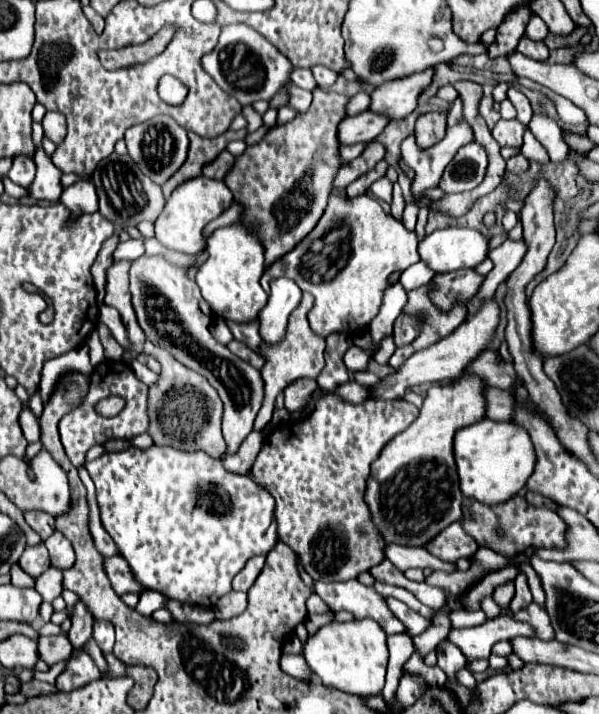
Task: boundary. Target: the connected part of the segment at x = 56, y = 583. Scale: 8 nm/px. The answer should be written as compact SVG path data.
M50 567L36 579L36 591L42 593L44 601L54 601L62 593L62 571Z

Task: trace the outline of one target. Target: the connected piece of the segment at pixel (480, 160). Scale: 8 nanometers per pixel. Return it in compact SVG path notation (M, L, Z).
M472 141L464 145L456 153L452 163L446 167L440 181L440 189L444 189L446 193L460 193L478 187L484 179L486 165L488 165L488 155L480 143Z

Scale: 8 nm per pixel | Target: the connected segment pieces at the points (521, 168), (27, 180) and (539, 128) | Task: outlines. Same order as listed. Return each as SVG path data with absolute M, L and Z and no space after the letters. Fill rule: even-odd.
M514 155L514 157L510 157L508 159L508 165L506 165L506 171L510 171L510 173L524 173L524 171L528 171L528 167L530 167L530 163L528 163L528 159L524 157L524 155Z
M18 155L18 157L14 157L14 163L12 163L12 169L8 171L8 177L16 185L28 187L34 181L34 175L36 175L34 157L30 157L30 155Z
M538 109L532 115L532 119L528 123L528 129L546 147L546 151L550 155L550 161L556 163L556 161L568 159L568 151L570 149L562 141L562 129L560 129L560 125L544 109Z

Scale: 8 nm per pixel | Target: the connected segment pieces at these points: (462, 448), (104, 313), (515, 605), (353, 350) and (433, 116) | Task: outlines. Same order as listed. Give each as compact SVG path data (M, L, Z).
M482 419L470 427L456 431L454 435L454 461L460 477L460 491L466 499L480 501L484 505L500 505L516 497L518 491L526 485L526 479L534 471L534 449L528 433L508 423L496 423Z
M100 305L98 321L100 321L100 323L104 323L104 325L110 329L110 333L114 335L114 339L116 339L122 347L128 347L126 329L124 329L124 325L122 325L120 315L118 315L118 311L116 311L116 309L112 309L112 307L108 307L108 305Z
M518 573L518 577L516 577L516 595L510 603L510 611L518 613L524 607L528 607L528 603L532 603L532 595L530 595L530 589L528 589L528 579L526 579L524 573Z
M352 345L346 353L344 353L344 363L348 371L362 371L368 367L370 359L372 359L374 351L372 349L362 349L358 345Z
M432 111L432 113L424 113L416 119L416 141L420 143L420 147L432 147L434 143L438 143L444 137L446 131L446 117L448 111Z

